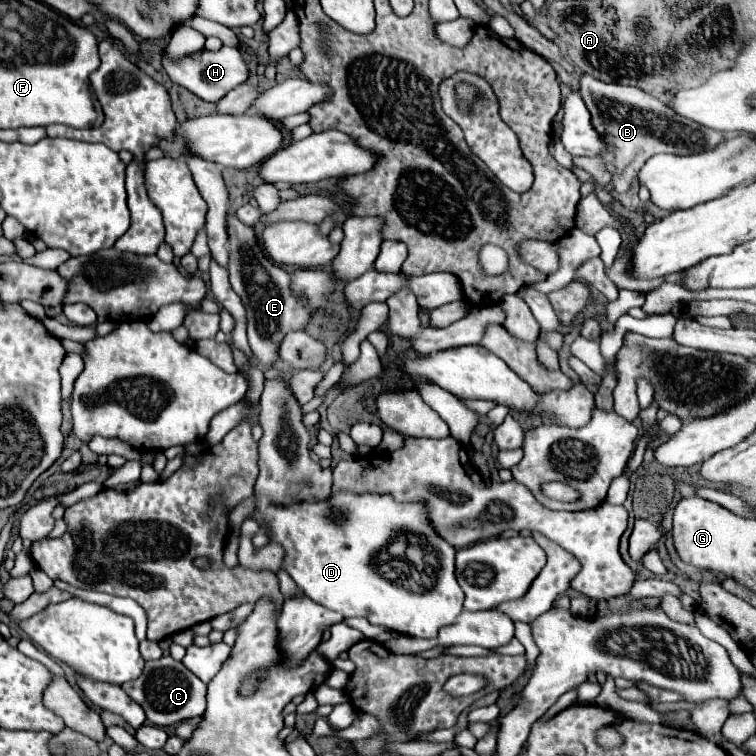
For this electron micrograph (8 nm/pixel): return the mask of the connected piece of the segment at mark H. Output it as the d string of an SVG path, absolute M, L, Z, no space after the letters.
M222 45L218 51L202 49L202 51L196 51L192 55L182 57L182 59L170 59L166 53L162 53L162 67L166 69L168 77L174 83L186 87L188 91L192 91L200 99L212 101L212 103L220 101L230 89L244 83L250 75L250 69L244 61L244 55L236 47L226 47L226 45Z

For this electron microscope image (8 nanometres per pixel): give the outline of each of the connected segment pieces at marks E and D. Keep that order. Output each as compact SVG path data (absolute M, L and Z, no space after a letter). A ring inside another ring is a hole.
M236 215L226 217L226 231L228 231L228 273L232 273L232 289L240 295L242 305L248 311L248 341L252 353L258 357L260 363L268 365L278 359L278 345L282 337L290 331L304 329L308 321L308 307L304 301L296 299L290 289L288 281L290 275L274 265L260 249L256 231L244 225Z
M340 493L336 497L328 497L320 503L304 503L304 505L288 505L288 507L270 507L262 511L254 511L252 515L258 525L268 525L270 539L280 543L286 551L282 569L290 573L290 577L296 581L300 591L308 595L318 605L324 605L330 611L338 611L344 617L366 617L374 625L386 625L388 629L394 629L398 633L410 635L410 637L424 637L432 639L438 635L438 629L444 625L452 625L456 617L462 613L464 593L454 577L454 555L456 549L452 545L446 545L430 525L426 525L426 513L422 513L422 505L398 505L390 495L376 495L376 493ZM400 533L416 533L426 541L438 555L440 569L436 573L436 583L432 591L414 593L408 591L388 579L384 579L376 567L374 557L380 549L390 545Z

